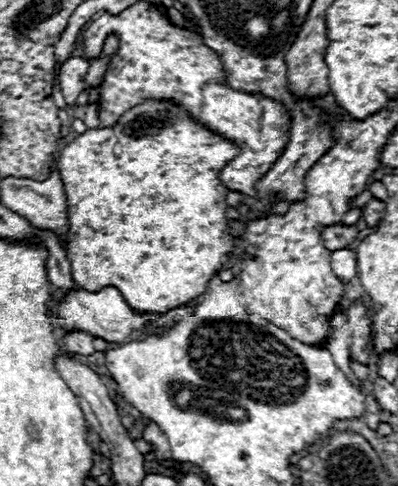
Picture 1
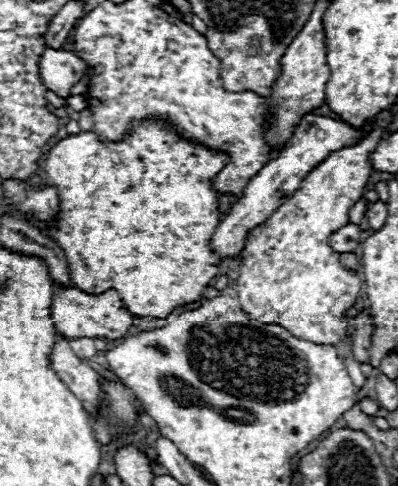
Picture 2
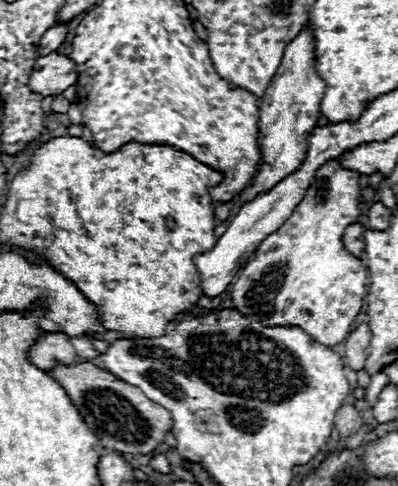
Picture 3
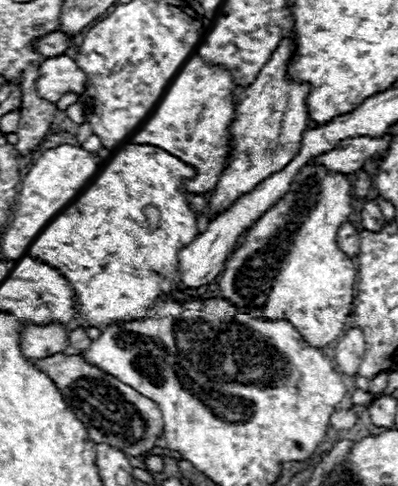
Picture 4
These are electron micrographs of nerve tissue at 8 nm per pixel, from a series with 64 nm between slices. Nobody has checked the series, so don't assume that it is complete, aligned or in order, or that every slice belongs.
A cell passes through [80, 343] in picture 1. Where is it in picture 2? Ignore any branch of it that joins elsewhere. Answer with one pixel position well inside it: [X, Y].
[84, 348]

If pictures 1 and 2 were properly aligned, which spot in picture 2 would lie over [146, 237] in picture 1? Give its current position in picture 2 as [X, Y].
[146, 242]

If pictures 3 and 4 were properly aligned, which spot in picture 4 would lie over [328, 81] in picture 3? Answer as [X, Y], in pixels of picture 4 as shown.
[320, 78]

